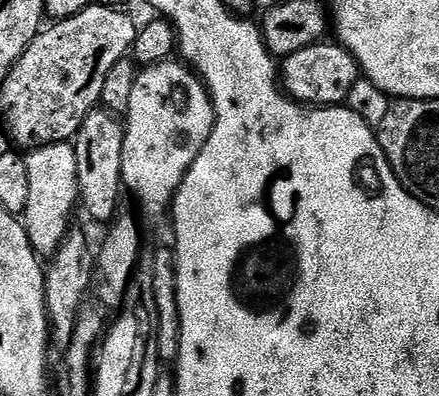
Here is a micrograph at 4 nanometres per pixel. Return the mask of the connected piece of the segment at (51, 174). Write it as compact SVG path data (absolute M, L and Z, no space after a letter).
M70 142L50 143L26 152L29 171L29 199L21 214L21 222L27 229L31 248L40 257L50 257L59 248L59 243L69 230L71 219L79 203L77 181L77 157Z

